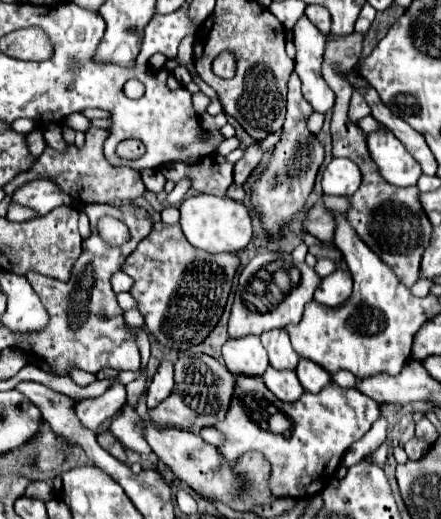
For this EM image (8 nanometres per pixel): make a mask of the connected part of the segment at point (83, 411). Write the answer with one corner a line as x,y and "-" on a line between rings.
113,384
103,396
77,402
75,404
75,414
87,430
97,432
97,428
105,420
113,418
113,414
119,412
123,408
123,404
125,404
125,386
123,384

